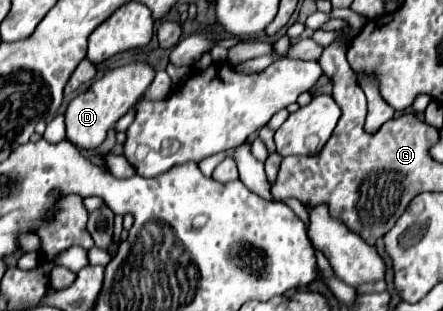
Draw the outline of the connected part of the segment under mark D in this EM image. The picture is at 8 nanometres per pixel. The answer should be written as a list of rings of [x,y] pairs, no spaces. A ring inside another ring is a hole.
[[[135,62],[135,64],[113,68],[103,78],[95,80],[89,86],[89,90],[75,96],[67,106],[67,112],[65,112],[67,140],[81,150],[93,150],[99,144],[103,144],[107,130],[113,128],[113,124],[131,110],[131,106],[145,94],[153,78],[155,78],[155,70],[151,64]]]

